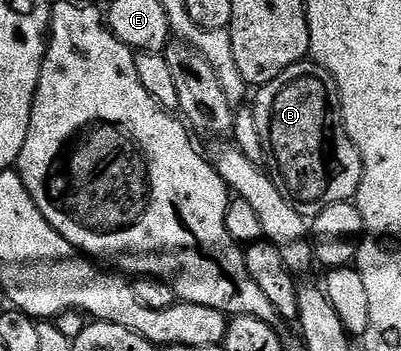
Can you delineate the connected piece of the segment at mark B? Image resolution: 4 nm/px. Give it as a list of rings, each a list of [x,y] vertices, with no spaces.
[[[303,60],[297,62],[292,68],[280,72],[280,76],[276,76],[276,80],[272,80],[267,86],[261,87],[255,94],[258,95],[254,98],[252,109],[256,116],[256,125],[260,127],[260,144],[264,144],[264,156],[266,157],[264,166],[269,173],[270,179],[276,184],[276,188],[280,188],[280,196],[284,196],[284,200],[288,200],[288,204],[292,204],[292,208],[296,208],[296,212],[307,216],[324,212],[324,208],[328,208],[332,204],[351,201],[360,188],[362,161],[360,160],[360,152],[356,148],[356,144],[350,139],[342,123],[342,107],[338,101],[338,85],[331,74],[323,66],[318,65],[317,62]]]

